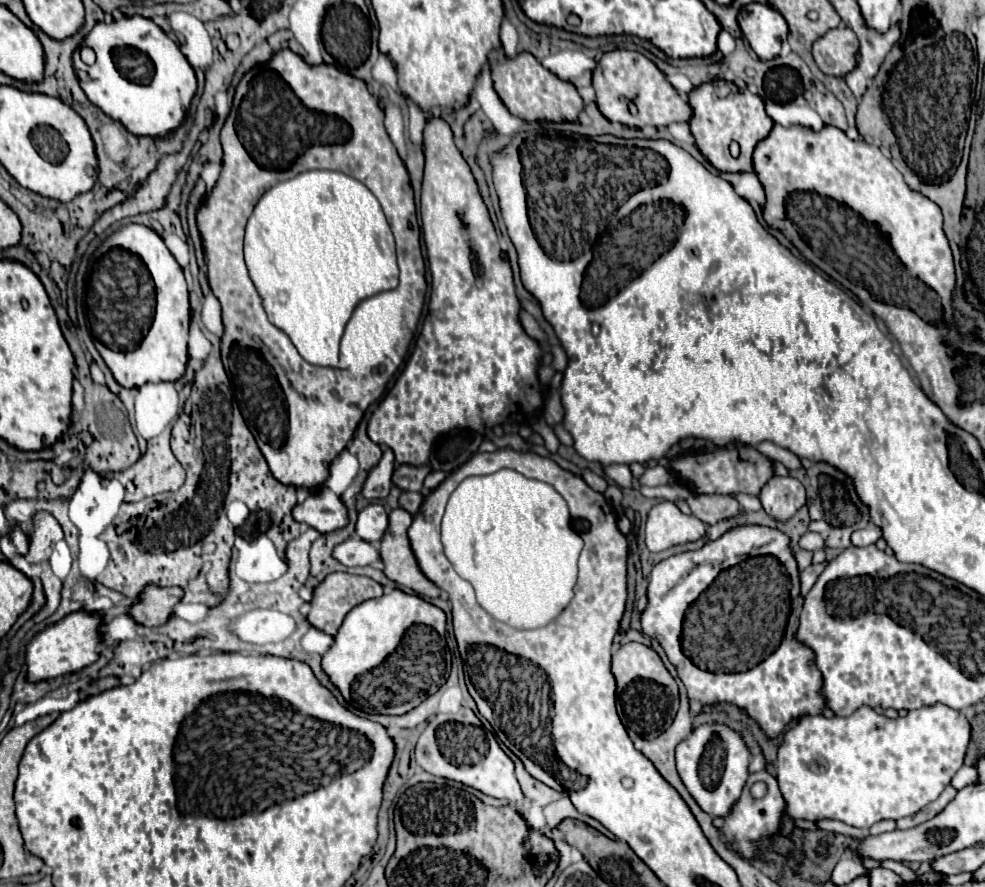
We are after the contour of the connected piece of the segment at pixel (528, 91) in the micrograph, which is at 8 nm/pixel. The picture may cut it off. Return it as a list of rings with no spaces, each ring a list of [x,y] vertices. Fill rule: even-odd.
[[[520,52],[514,58],[492,60],[492,80],[494,88],[504,102],[504,106],[518,118],[526,122],[536,120],[550,120],[550,122],[562,122],[562,120],[578,120],[578,114],[584,110],[584,102],[574,88],[574,84],[560,80],[556,74],[546,70],[530,52]]]

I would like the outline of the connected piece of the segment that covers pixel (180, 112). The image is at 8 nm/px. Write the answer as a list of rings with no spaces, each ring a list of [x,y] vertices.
[[[124,16],[122,20],[114,20],[110,24],[98,22],[84,38],[84,44],[96,52],[96,62],[92,66],[86,66],[80,60],[78,52],[74,52],[72,58],[76,76],[88,100],[106,112],[112,120],[120,120],[128,132],[136,132],[136,136],[166,136],[184,120],[190,100],[196,94],[196,74],[178,44],[172,42],[150,18]]]

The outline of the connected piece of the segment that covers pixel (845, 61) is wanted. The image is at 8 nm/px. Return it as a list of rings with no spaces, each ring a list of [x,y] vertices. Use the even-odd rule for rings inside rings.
[[[846,26],[834,28],[832,32],[822,36],[820,40],[816,40],[816,44],[812,48],[812,54],[814,54],[814,60],[816,60],[818,68],[824,74],[834,76],[834,78],[846,76],[858,64],[858,60],[856,60],[858,38]]]

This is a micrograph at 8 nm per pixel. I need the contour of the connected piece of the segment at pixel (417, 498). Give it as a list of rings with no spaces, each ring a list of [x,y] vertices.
[[[402,492],[398,498],[400,506],[410,514],[416,514],[420,510],[422,500],[424,500],[424,492]]]

